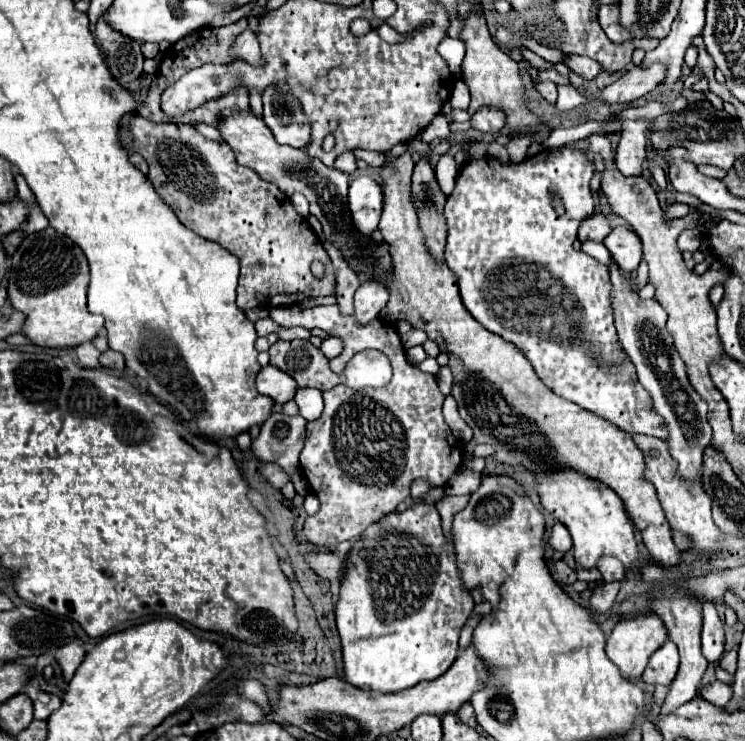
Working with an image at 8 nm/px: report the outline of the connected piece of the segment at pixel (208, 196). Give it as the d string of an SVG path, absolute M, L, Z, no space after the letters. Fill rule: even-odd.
M141 116L131 120L131 134L135 152L139 152L149 164L149 180L157 194L173 208L177 218L195 230L205 240L221 244L225 250L235 254L241 262L241 276L237 288L237 306L249 308L277 308L293 306L309 296L335 296L335 268L329 254L323 250L317 234L309 226L307 218L295 212L289 196L285 196L275 184L261 180L253 170L239 166L231 148L225 142L215 142L199 134L191 124L175 122L151 122ZM321 260L325 264L325 278L319 280L311 274L311 262Z

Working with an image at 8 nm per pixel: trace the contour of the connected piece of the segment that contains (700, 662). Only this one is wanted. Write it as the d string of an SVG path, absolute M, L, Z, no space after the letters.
M663 594L663 598L655 598L655 602L651 602L651 610L657 616L661 616L661 620L665 622L665 626L669 630L669 640L677 644L679 656L681 656L681 666L679 666L675 680L669 686L669 694L663 704L663 714L673 712L681 704L685 704L697 696L701 678L709 664L705 660L705 656L701 654L701 604L703 602L691 602L691 598L679 598L679 594Z

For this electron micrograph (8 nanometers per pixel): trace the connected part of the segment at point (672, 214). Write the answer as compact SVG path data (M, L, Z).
M671 204L671 206L667 206L665 220L675 220L675 218L681 218L681 216L687 216L689 210L691 208L687 204Z

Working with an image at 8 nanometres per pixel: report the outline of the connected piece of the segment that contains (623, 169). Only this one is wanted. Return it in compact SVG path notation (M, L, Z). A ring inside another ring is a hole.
M623 120L623 134L615 152L617 170L625 176L641 176L647 158L647 128L643 120Z

